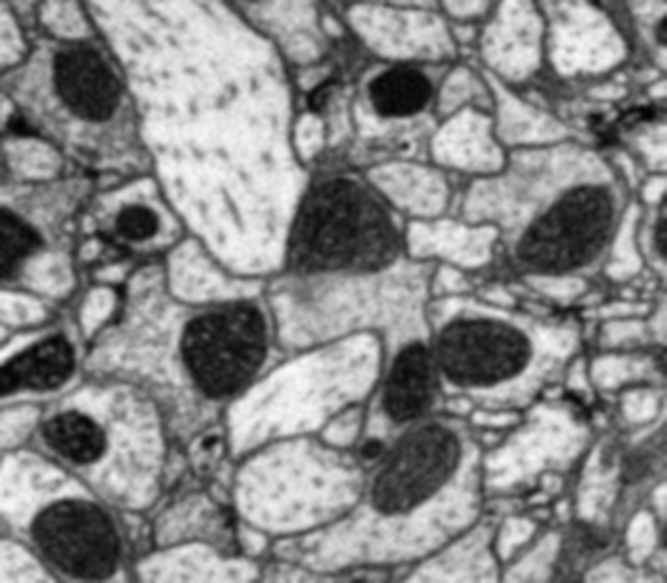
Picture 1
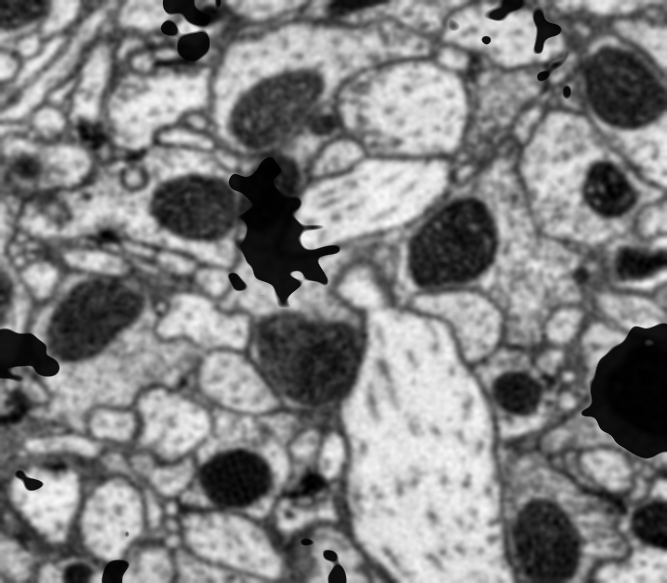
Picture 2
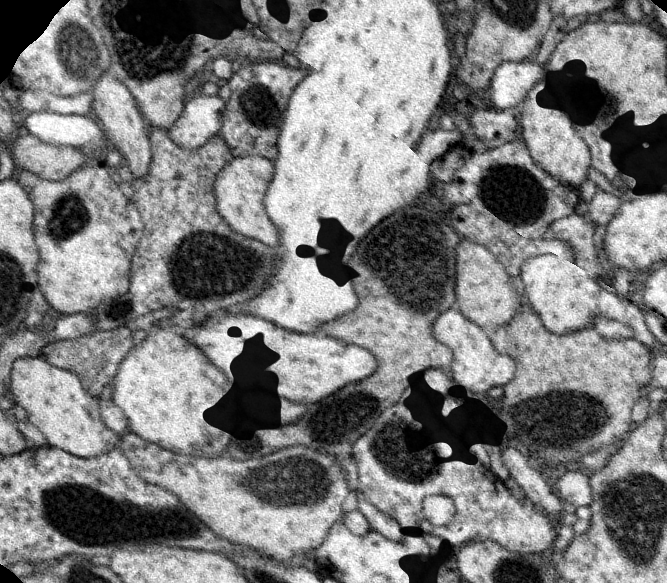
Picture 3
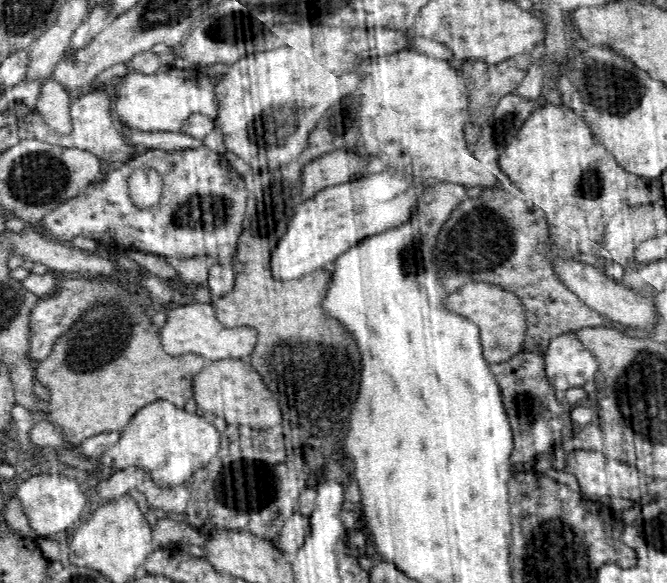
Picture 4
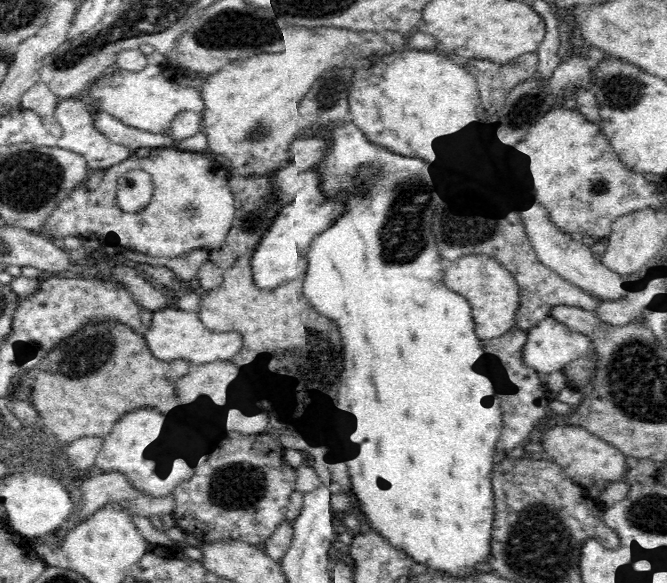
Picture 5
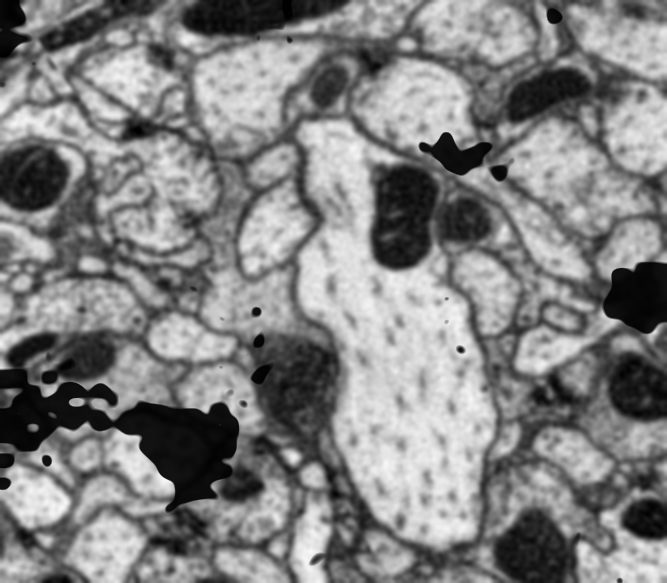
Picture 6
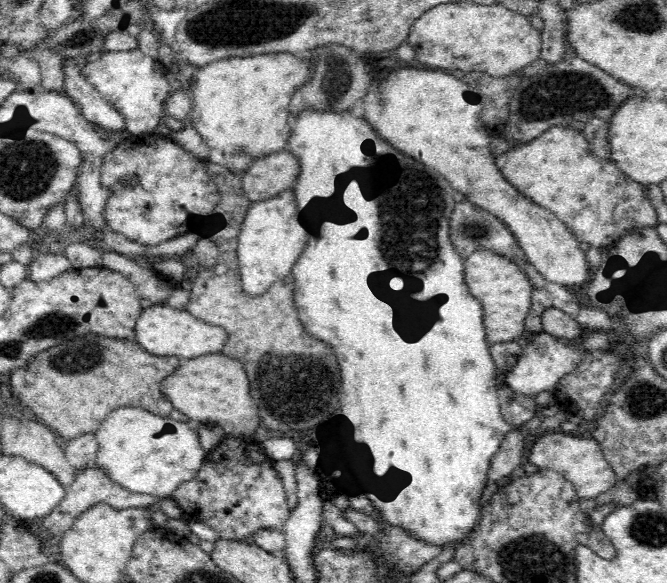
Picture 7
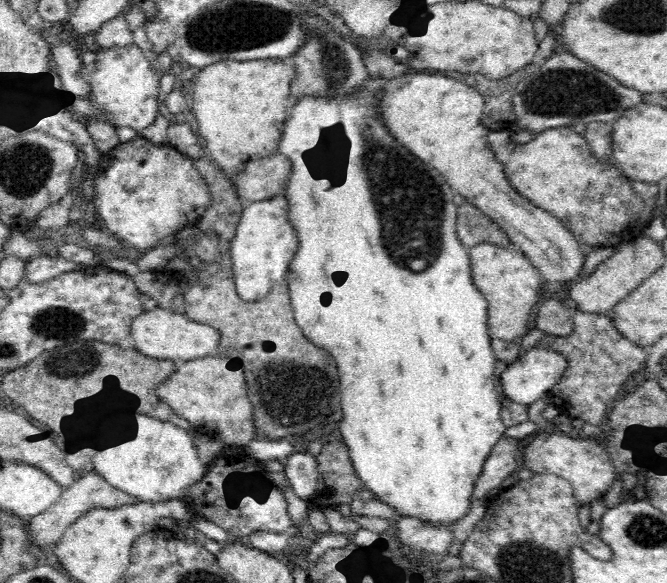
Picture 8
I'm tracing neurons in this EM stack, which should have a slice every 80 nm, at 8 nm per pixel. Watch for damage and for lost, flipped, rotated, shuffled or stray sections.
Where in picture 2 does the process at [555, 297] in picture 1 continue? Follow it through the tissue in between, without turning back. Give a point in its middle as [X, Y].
[94, 260]

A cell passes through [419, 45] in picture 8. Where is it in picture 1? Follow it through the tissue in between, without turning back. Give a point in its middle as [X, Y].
[194, 572]

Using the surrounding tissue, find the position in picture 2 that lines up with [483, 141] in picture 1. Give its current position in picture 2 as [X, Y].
[162, 417]

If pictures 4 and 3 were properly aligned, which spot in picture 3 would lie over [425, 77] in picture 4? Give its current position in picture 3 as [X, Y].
[139, 402]

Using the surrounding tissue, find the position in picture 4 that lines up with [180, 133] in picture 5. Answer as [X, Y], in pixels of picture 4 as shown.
[190, 131]

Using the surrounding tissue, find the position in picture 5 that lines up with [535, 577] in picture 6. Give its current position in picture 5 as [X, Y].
[539, 575]

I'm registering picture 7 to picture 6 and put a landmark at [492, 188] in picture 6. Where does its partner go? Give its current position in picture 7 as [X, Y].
[498, 197]

